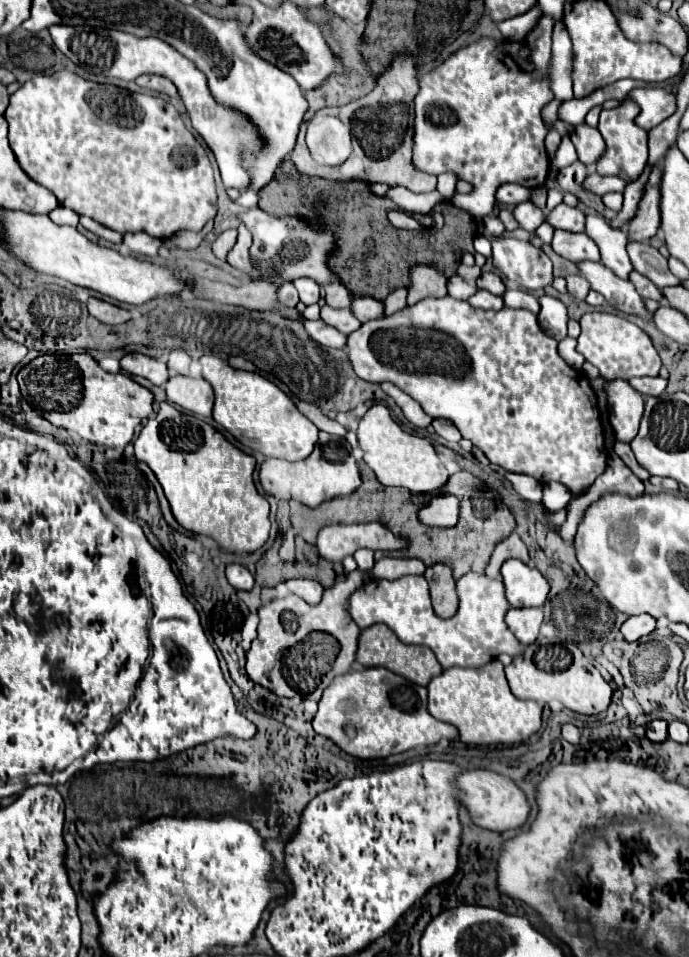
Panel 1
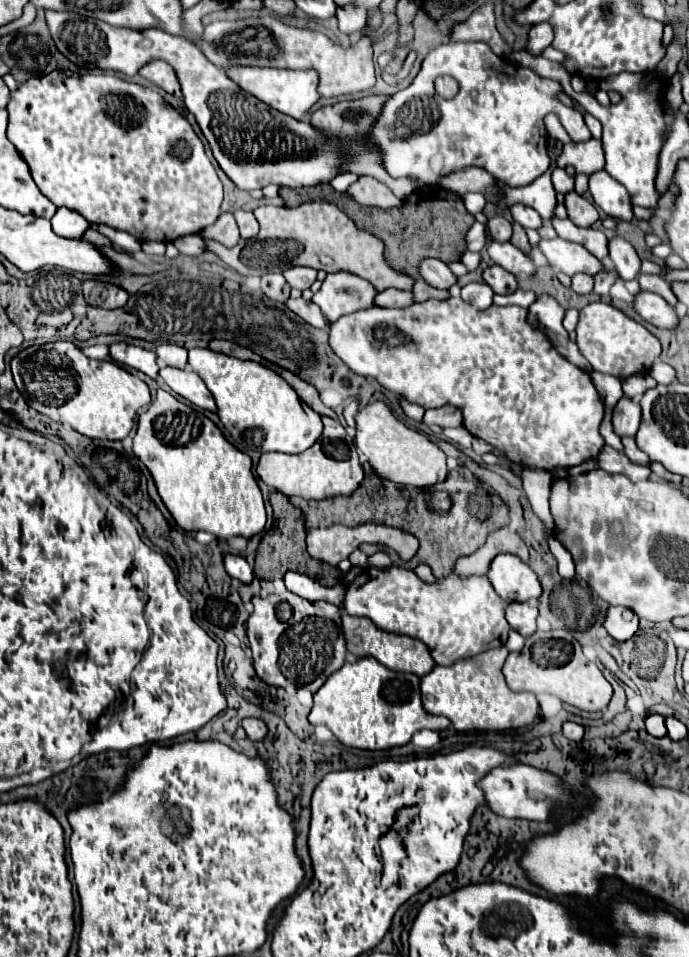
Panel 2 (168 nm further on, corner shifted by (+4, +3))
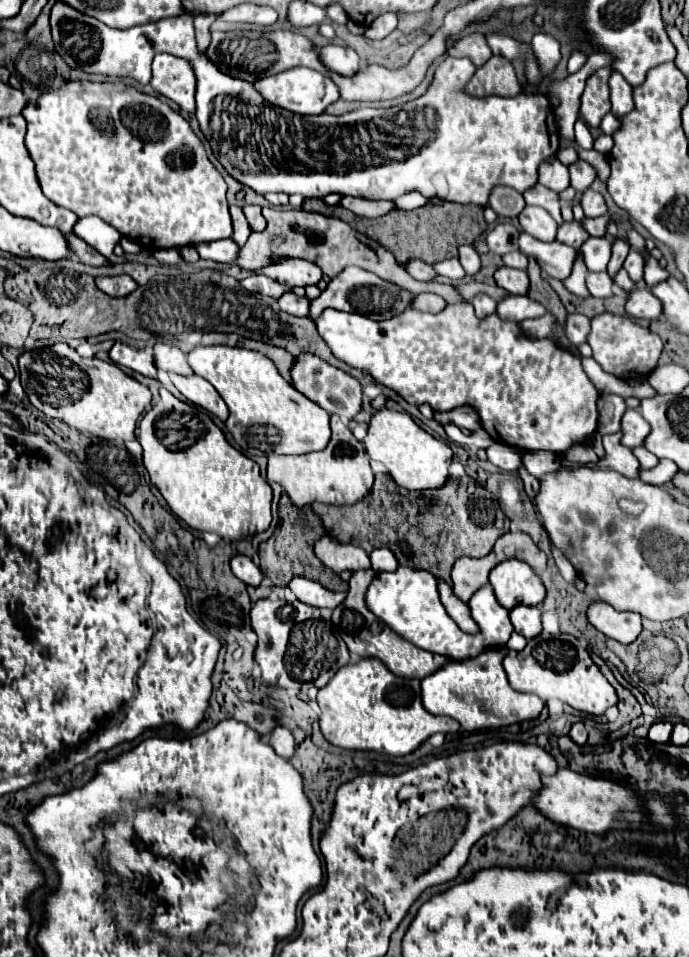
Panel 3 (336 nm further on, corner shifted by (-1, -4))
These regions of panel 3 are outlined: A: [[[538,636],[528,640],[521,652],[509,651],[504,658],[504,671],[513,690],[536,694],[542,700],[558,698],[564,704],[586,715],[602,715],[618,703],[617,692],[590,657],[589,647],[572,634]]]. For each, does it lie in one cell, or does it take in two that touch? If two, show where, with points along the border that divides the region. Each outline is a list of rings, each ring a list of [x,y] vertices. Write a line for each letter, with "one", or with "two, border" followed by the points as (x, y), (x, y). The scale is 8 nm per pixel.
A: one

